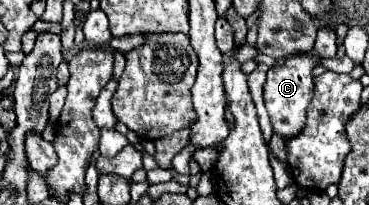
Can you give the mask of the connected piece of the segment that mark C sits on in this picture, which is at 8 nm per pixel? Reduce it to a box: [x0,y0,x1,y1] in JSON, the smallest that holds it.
[264,56,320,138]

